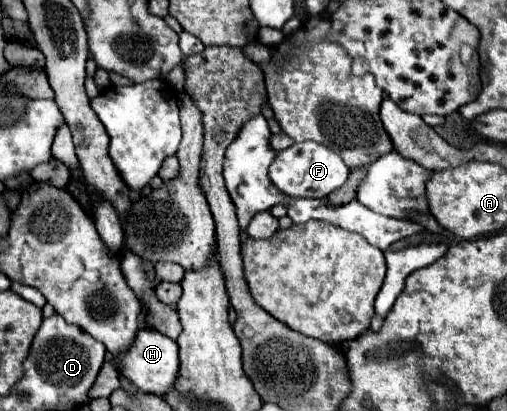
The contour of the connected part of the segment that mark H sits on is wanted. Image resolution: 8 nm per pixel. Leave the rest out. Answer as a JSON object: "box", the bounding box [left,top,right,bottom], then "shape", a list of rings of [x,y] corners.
{"box":[111,327,179,395],"shape":[[[141,327],[137,331],[137,337],[133,339],[129,351],[125,351],[117,357],[111,357],[111,361],[117,367],[117,371],[143,393],[165,395],[173,387],[173,381],[177,379],[177,373],[179,373],[179,347],[167,335],[163,335],[155,329]]]}

